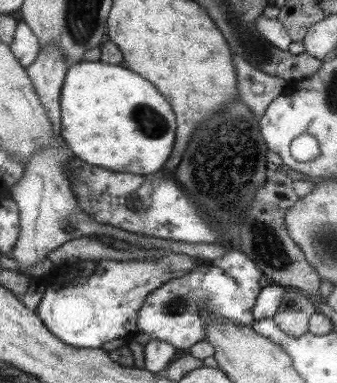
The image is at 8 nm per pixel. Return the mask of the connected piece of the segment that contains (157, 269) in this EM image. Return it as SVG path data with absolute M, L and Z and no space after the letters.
M172 252L157 261L97 260L95 263L98 264L98 268L95 273L87 279L77 279L73 286L67 286L65 283L58 287L51 282L48 283L36 312L54 336L67 345L73 345L75 348L102 349L105 342L123 337L133 338L138 332L139 310L142 310L143 303L150 298L150 293L167 281L189 275L195 268L202 267L203 262L201 258Z

